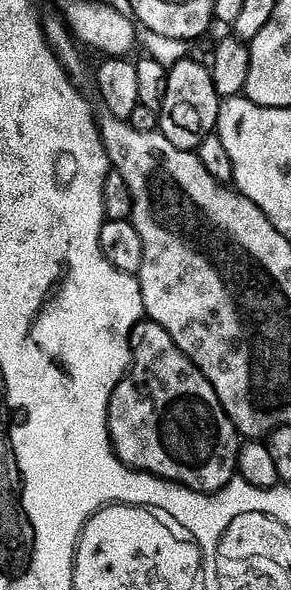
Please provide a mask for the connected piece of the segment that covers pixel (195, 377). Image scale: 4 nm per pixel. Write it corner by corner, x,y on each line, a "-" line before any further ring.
165,334
157,335
158,336
150,336
147,340
140,341
139,344
137,341
136,372
138,368
138,389
136,389
135,392
125,392
125,390
115,392
112,402
110,403
110,438
114,450
118,453
118,457
122,459
126,467
140,472
147,472
150,476
156,476
159,480
165,480
167,484
179,484
181,488
189,488
191,492
200,492
203,494
221,493
223,490
231,487
230,479
232,479
233,476
235,478
236,473
239,471
240,440
236,435
234,423
226,417
221,404
218,403
217,394
210,388
210,383
204,378
197,366
170,341
169,336

